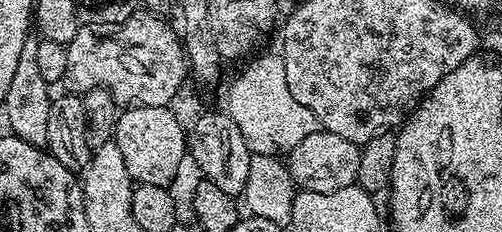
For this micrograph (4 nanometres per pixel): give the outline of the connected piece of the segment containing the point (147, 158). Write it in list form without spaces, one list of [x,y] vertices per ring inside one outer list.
[[[133,104],[118,113],[115,141],[134,183],[168,187],[169,181],[180,172],[181,161],[186,161],[187,130],[171,111],[169,106]]]

